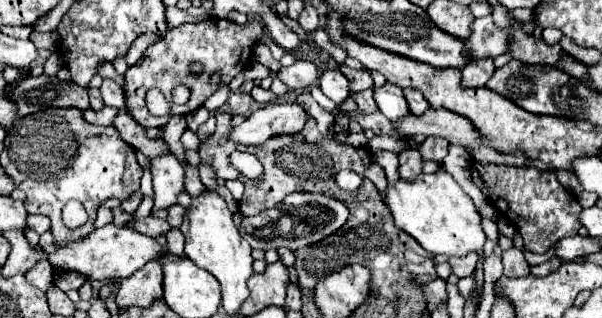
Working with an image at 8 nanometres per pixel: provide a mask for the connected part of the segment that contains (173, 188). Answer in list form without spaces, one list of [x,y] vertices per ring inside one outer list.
[[[167,154],[163,158],[151,160],[151,174],[153,174],[153,212],[163,208],[169,208],[175,204],[177,194],[185,190],[183,186],[183,166],[173,156]]]

